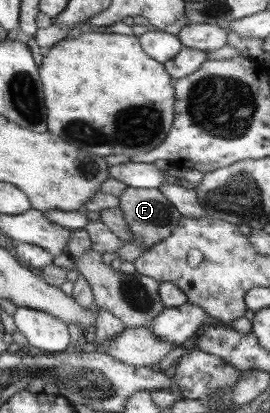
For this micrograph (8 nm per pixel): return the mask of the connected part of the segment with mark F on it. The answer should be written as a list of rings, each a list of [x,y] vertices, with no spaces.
[[[126,186],[118,199],[118,208],[124,216],[124,222],[128,226],[128,232],[132,234],[132,245],[139,248],[152,248],[156,243],[166,240],[170,236],[173,227],[176,227],[181,215],[172,208],[172,205],[164,198],[156,188],[144,189]]]

